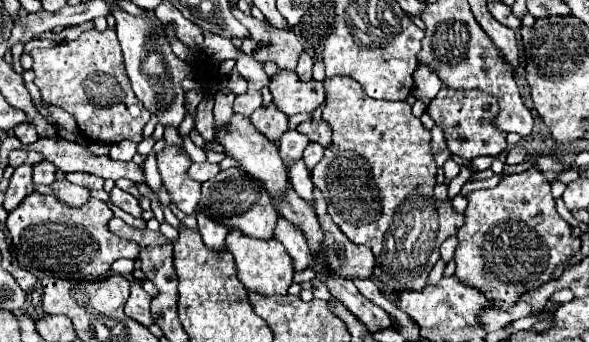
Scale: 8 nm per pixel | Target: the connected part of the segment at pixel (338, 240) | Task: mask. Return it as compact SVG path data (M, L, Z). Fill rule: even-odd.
M314 189L314 207L320 219L320 225L324 229L324 255L330 265L330 271L338 275L346 275L352 279L354 275L358 277L370 277L372 267L374 267L374 255L368 247L352 243L340 227L332 221L328 215L326 199L322 197L320 189Z

